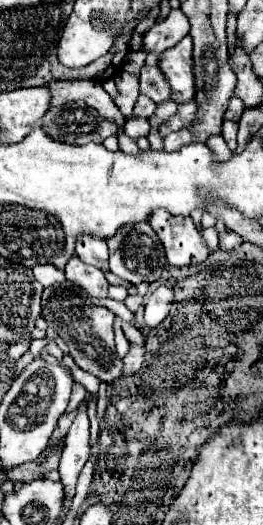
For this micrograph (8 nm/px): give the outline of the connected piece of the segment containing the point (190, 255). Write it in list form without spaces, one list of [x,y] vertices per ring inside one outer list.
[[[155,208],[149,224],[163,242],[171,266],[181,268],[207,260],[209,250],[191,218],[171,216],[169,212],[163,212],[163,208]]]

